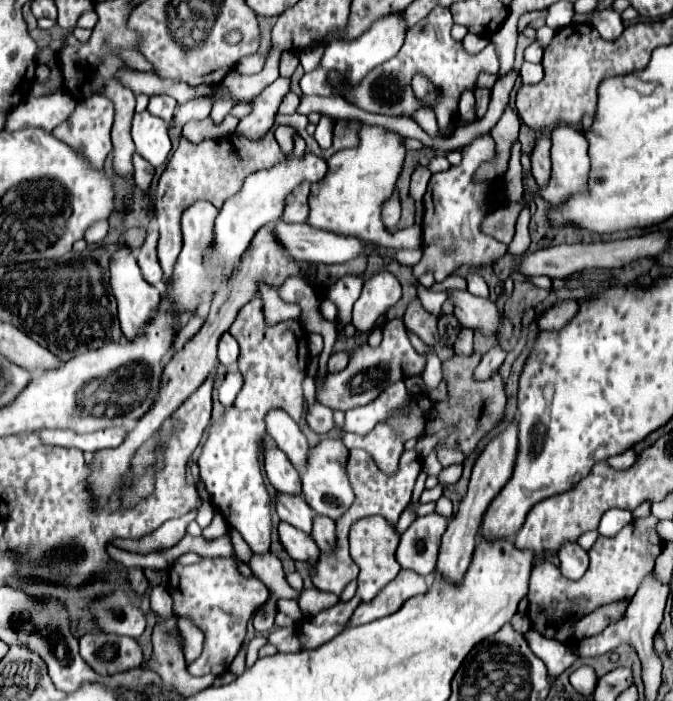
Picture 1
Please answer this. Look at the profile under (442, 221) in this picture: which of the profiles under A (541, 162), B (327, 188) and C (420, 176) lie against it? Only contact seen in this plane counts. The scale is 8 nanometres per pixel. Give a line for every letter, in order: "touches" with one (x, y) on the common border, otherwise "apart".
A: apart
B: touches (422, 235)
C: touches (427, 188)

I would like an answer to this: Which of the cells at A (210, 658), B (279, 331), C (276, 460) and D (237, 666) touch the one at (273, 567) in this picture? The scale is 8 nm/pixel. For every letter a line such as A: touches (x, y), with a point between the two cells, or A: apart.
A: touches (264, 585)
B: touches (261, 553)
C: apart
D: apart

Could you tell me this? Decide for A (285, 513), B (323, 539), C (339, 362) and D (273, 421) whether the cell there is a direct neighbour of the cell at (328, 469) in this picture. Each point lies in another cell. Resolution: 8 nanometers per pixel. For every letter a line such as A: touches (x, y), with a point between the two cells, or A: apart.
A: touches (308, 505)
B: touches (326, 516)
C: apart
D: touches (306, 460)

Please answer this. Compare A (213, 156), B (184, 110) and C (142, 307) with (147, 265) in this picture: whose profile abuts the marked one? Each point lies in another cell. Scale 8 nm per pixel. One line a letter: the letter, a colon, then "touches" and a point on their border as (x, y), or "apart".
A: touches (157, 255)
B: apart
C: touches (142, 274)

